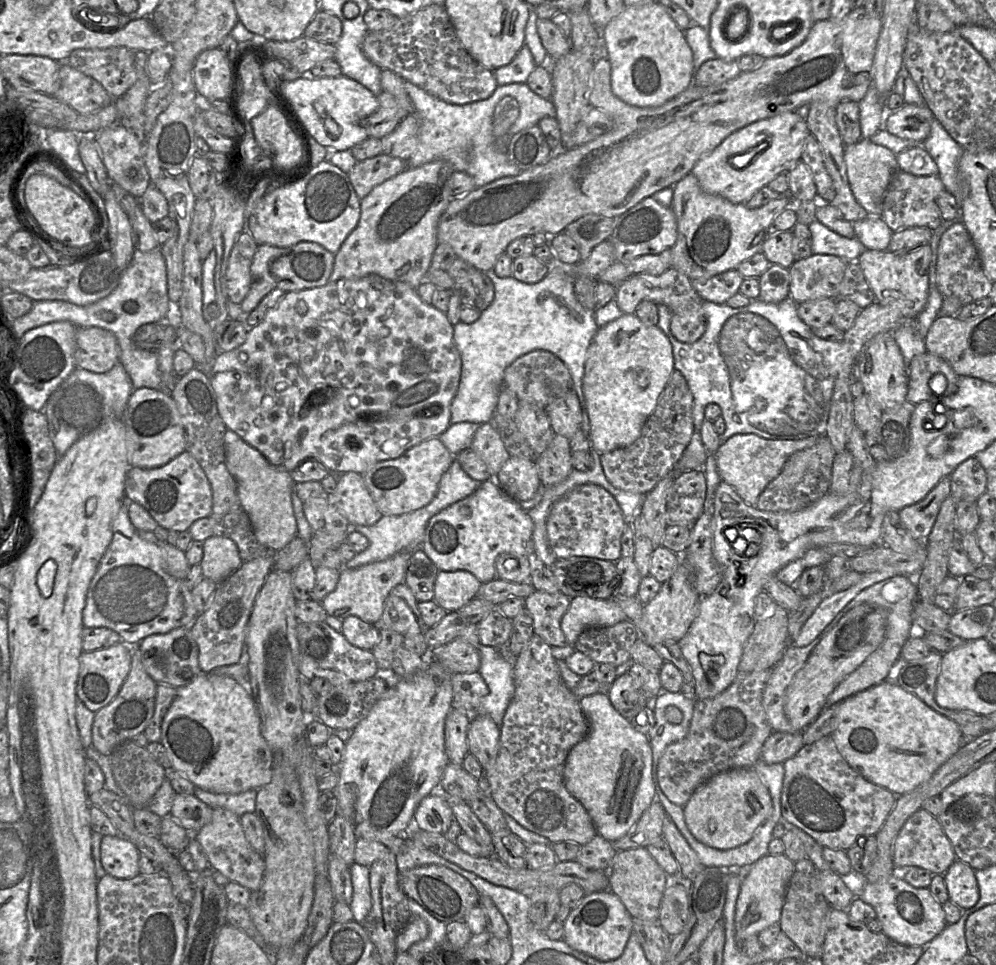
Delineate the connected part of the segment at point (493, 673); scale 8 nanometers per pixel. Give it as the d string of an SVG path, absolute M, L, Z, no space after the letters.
M508 642L499 649L480 644L478 650L480 654L479 673L488 687L488 694L481 699L476 713L487 714L500 727L506 709L515 692L513 662L516 657L509 652Z

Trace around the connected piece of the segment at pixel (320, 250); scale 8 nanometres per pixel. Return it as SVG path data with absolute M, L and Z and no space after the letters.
M300 242L292 247L279 248L259 245L251 264L251 287L241 303L243 311L252 312L273 289L285 292L322 287L330 281L335 254L315 242Z

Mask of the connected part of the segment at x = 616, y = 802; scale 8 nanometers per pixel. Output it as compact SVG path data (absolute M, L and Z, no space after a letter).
M602 690L579 699L589 722L589 732L569 752L563 769L563 781L567 791L586 809L599 834L613 843L623 837L637 823L643 812L656 799L652 779L652 748L648 736L637 731L611 704Z

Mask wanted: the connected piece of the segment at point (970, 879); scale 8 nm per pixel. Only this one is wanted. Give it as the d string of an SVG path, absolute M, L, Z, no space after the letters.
M956 859L944 873L949 900L962 911L976 905L979 888L975 870L968 864Z

